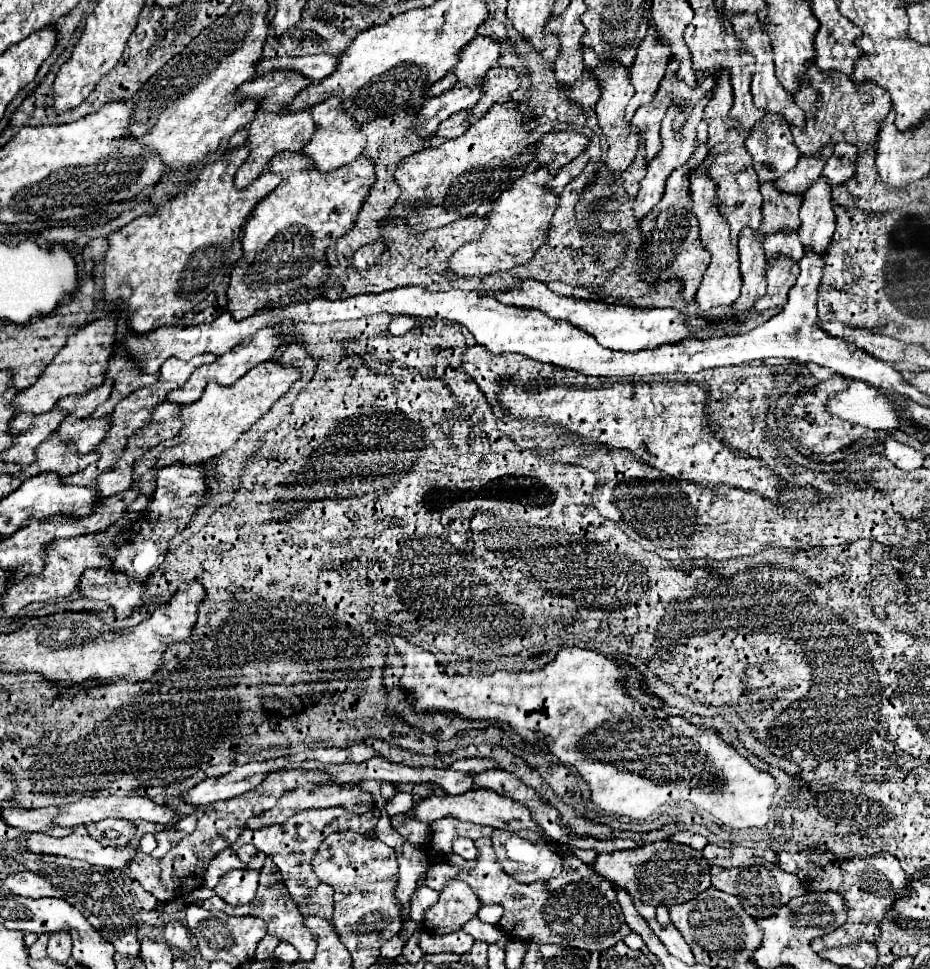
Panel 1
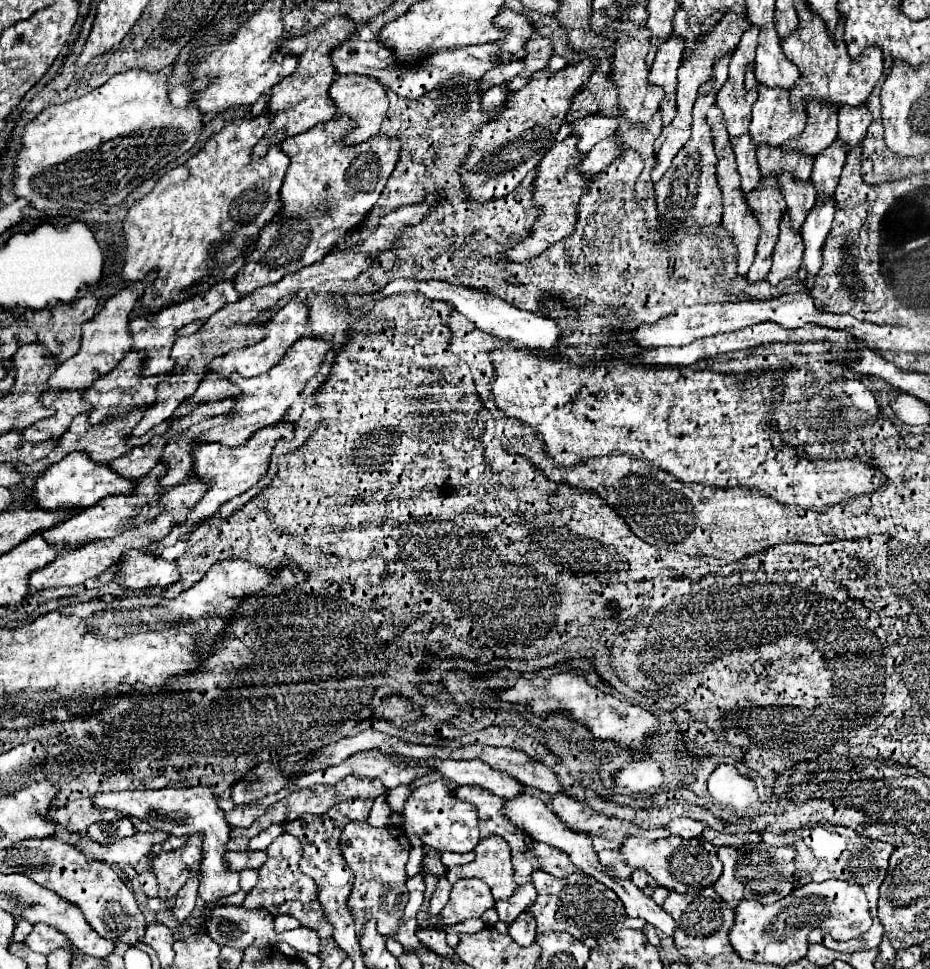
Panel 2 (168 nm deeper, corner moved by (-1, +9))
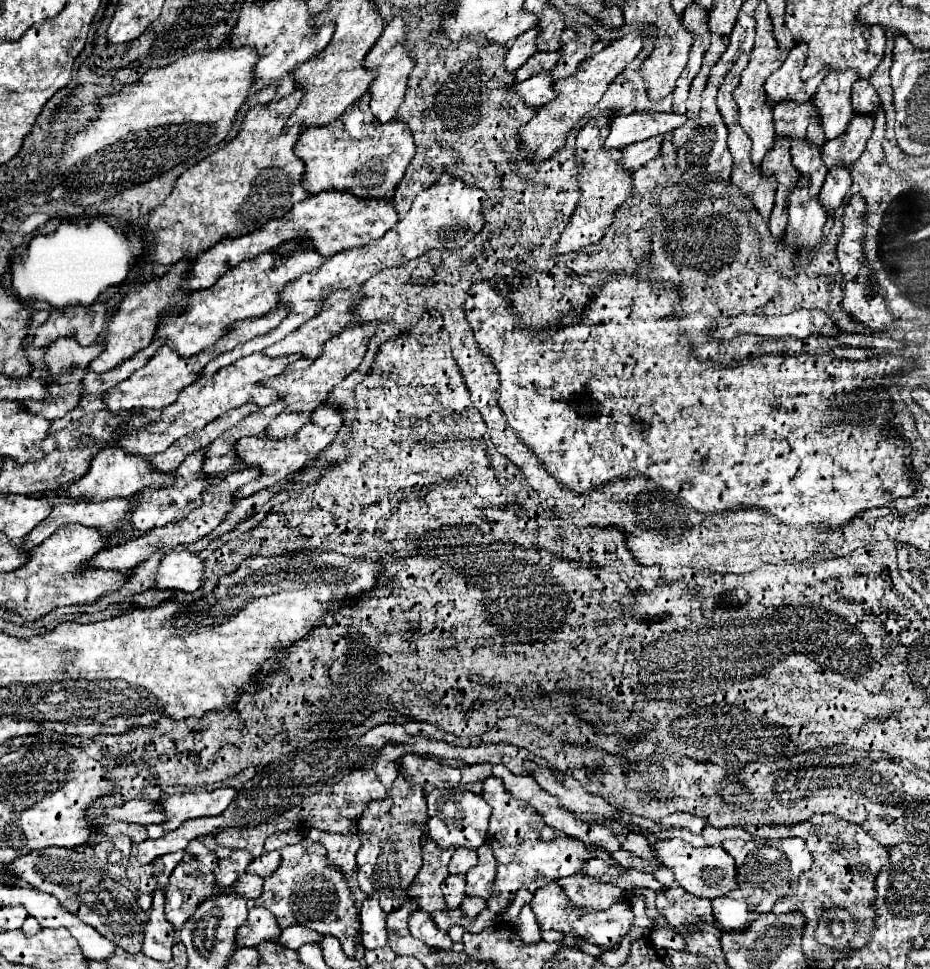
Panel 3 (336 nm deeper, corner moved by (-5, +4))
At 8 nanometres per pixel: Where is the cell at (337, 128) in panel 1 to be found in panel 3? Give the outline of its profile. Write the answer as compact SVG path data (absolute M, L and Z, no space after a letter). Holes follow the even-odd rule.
M397 16L387 24L387 28L379 36L379 40L371 48L371 52L365 56L365 68L369 72L375 72L375 78L373 78L373 82L369 84L369 90L367 90L371 94L371 112L375 112L375 118L381 124L391 122L395 118L397 108L399 108L399 104L405 96L407 78L413 70L413 60L409 58L405 46L401 44L403 36L405 36L405 20L401 16Z

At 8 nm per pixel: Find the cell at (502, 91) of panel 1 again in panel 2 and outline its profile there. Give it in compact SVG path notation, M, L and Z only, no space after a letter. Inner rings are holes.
M537 37L537 39L531 39L527 43L527 57L525 57L525 71L519 73L513 81L509 81L509 89L511 91L517 91L521 89L525 83L529 83L533 79L533 75L541 69L547 67L549 59L553 55L553 41L549 37Z

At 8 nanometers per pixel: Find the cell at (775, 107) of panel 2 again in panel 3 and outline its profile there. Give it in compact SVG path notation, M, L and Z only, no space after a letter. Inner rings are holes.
M795 46L789 52L787 60L783 62L783 66L779 70L775 70L771 74L771 78L765 82L765 96L767 96L767 102L771 106L777 106L783 100L795 102L795 104L805 104L817 92L821 80L827 74L817 74L817 76L813 76L813 78L803 82L799 72L803 68L805 54L807 54L805 46Z

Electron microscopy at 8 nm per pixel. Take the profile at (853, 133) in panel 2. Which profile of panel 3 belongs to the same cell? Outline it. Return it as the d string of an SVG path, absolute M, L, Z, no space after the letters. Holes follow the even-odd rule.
M855 82L851 104L853 104L855 116L875 116L879 108L879 96L869 82Z

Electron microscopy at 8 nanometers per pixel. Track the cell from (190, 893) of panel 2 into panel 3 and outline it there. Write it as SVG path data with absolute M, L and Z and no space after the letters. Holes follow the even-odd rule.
M237 850L231 858L225 858L225 860L219 860L217 868L213 870L213 876L215 876L215 884L217 884L217 890L225 890L227 886L231 886L237 876L241 876L245 872L245 866L251 862L251 854L247 854L245 850Z

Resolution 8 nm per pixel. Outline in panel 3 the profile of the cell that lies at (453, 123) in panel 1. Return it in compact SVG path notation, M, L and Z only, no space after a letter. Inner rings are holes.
M543 72L543 74L535 74L523 82L515 82L513 86L513 92L517 96L521 96L521 100L527 104L527 106L533 106L533 108L539 108L543 106L545 102L549 102L555 92L553 92L553 78L549 72Z

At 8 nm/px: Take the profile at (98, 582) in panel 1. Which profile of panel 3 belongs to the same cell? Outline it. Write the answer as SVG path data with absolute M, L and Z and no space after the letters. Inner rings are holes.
M187 550L169 552L161 558L155 572L155 588L177 588L193 592L203 580L203 560Z

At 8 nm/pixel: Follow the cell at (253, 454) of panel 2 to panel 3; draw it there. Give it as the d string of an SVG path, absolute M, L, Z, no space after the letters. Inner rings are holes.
M319 406L309 422L293 436L293 438L285 438L281 442L265 442L265 438L241 438L239 442L235 442L235 454L237 454L237 460L243 462L245 466L251 466L251 468L259 468L261 474L259 478L255 478L253 482L241 486L233 498L247 498L259 490L265 490L265 488L271 488L275 486L277 482L293 476L299 468L303 468L311 458L315 458L325 446L329 446L335 438L335 434L339 432L339 428L343 426L343 416L333 408L333 406Z

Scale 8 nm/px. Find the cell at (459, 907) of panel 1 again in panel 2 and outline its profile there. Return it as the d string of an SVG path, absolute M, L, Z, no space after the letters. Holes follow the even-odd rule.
M461 879L451 889L451 899L441 911L443 925L477 919L495 905L489 887L481 879Z

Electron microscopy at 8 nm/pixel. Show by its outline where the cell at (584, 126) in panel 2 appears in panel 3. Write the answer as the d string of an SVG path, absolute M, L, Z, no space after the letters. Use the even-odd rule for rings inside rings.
M635 112L627 116L615 116L609 124L609 136L605 140L607 150L617 150L621 146L647 140L651 136L659 136L675 130L687 120L687 116L679 116L675 112Z

